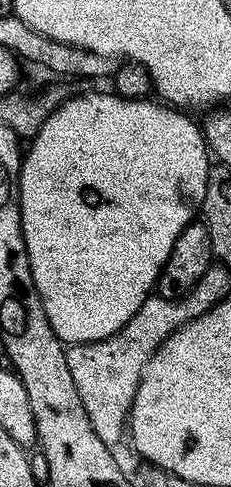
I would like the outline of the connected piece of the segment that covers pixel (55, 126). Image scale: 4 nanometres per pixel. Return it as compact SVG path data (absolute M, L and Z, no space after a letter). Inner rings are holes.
M82 93L77 98L63 104L50 119L43 125L40 133L32 139L28 144L27 154L24 156L21 164L21 220L23 221L23 237L27 241L27 253L31 257L31 273L35 281L35 289L39 293L39 297L43 301L43 309L47 309L47 321L51 321L51 329L55 329L55 333L66 345L76 345L79 343L98 343L104 339L115 337L123 328L131 321L131 317L135 317L135 313L139 313L139 309L143 309L143 305L154 294L159 277L165 271L167 261L171 257L171 249L175 249L175 241L179 241L179 237L183 233L183 229L187 229L190 223L198 218L199 212L205 206L205 198L207 197L207 185L209 184L209 172L211 170L211 152L209 144L205 141L204 130L200 126L197 127L192 123L190 116L180 109L174 109L168 105L157 103L145 103L144 98L140 99L123 99L116 93L110 95L88 95Z

